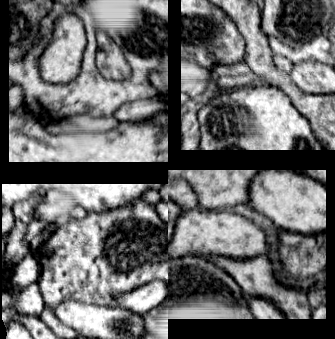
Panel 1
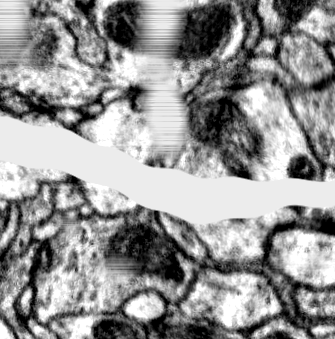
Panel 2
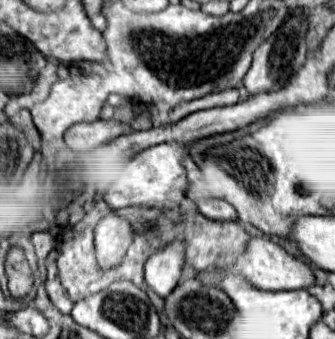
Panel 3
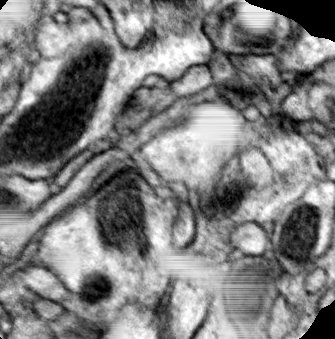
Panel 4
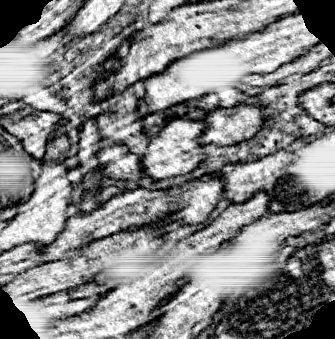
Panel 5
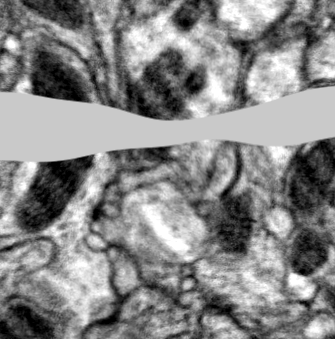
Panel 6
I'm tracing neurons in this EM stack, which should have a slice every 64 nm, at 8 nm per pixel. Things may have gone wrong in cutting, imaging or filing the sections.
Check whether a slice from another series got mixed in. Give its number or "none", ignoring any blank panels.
5

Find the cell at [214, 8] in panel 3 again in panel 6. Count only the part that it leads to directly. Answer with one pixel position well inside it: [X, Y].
[10, 65]

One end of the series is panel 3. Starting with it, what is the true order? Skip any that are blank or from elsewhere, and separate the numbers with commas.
3, 4, 6, 2, 1

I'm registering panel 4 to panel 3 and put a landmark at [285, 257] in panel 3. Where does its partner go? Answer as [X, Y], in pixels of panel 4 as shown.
[171, 319]

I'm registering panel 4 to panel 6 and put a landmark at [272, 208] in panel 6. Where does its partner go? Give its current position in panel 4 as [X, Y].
[240, 243]

